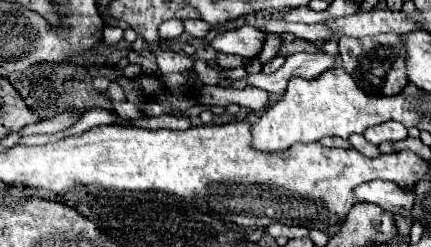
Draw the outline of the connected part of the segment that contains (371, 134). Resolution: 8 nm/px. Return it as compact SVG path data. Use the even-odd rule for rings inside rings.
M387 121L387 123L379 123L371 129L367 129L365 139L373 145L379 145L383 141L401 141L407 137L407 129L399 123L399 121Z

